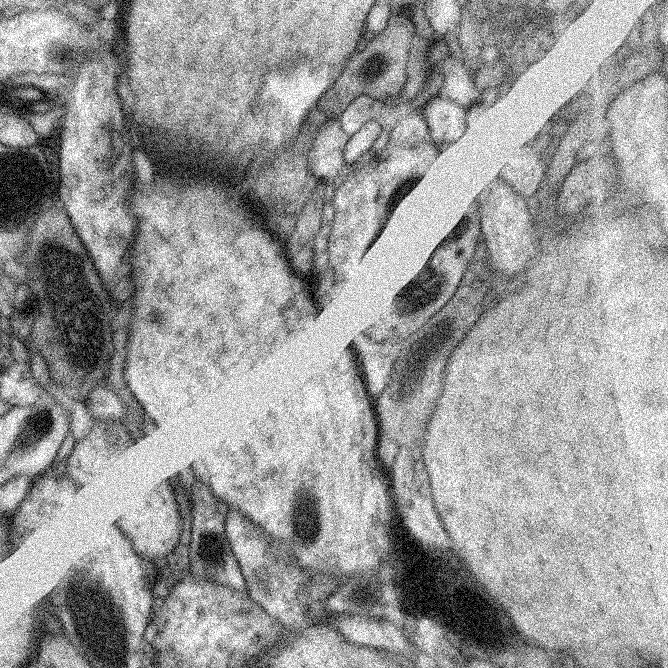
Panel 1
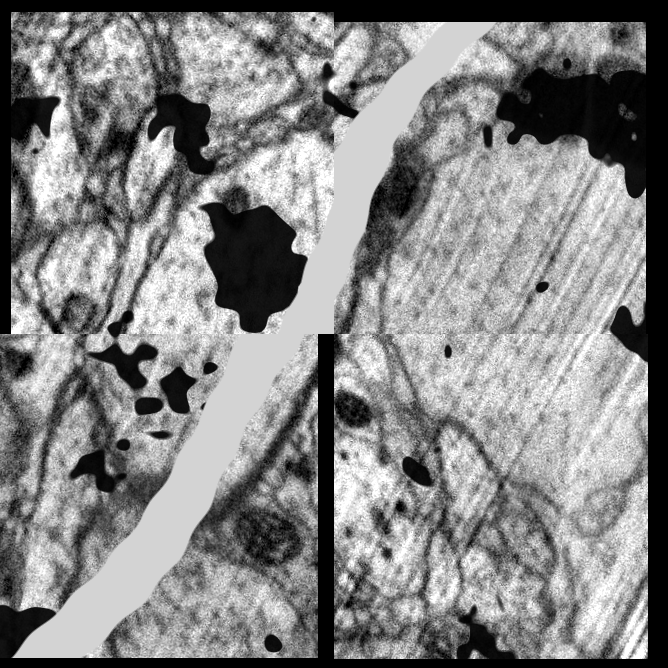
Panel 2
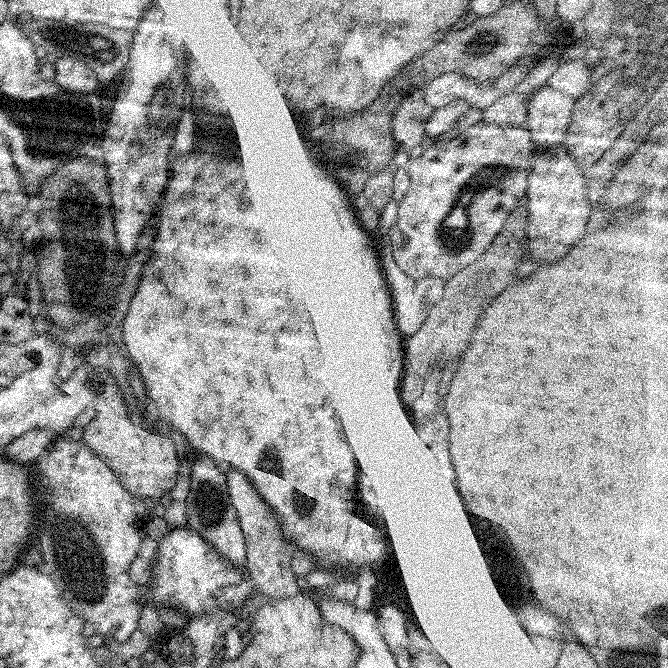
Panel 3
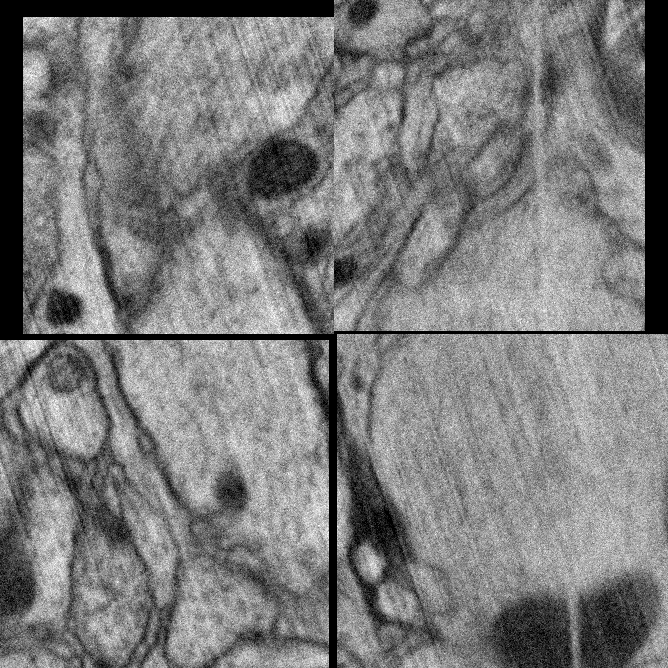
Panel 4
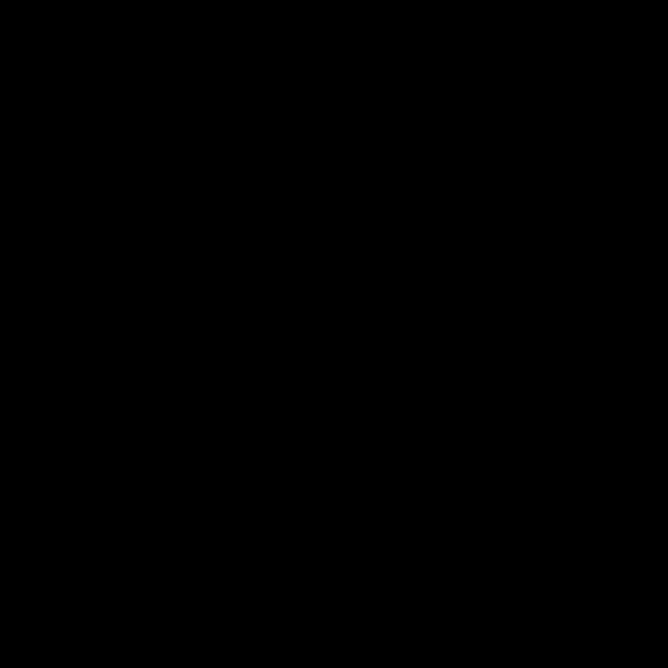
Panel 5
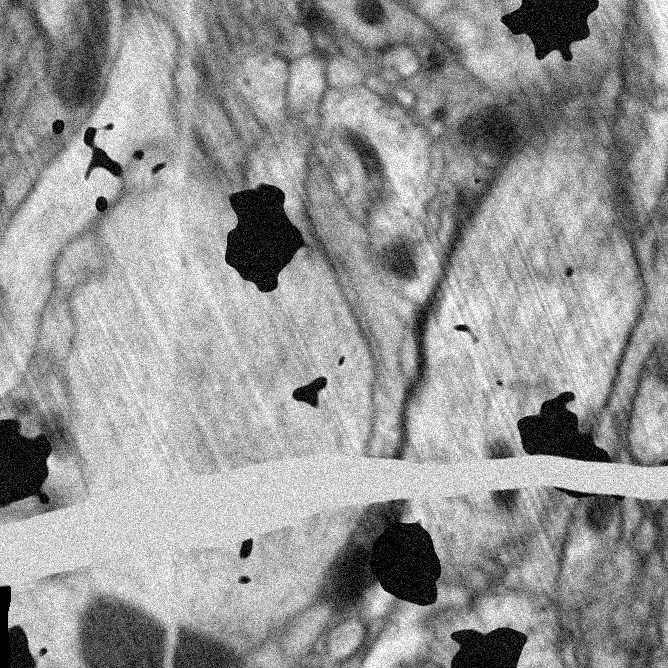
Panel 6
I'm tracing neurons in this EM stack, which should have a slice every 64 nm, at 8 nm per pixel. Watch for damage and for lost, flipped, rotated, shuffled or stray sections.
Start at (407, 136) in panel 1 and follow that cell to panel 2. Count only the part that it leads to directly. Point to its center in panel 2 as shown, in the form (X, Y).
(411, 609)

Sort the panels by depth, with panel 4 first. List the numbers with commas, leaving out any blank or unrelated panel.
4, 2, 6, 3, 1

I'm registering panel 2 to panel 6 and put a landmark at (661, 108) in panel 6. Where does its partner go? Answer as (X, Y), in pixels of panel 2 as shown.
(49, 514)

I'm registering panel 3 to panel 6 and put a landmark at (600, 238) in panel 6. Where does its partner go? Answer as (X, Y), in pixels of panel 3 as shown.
(171, 287)

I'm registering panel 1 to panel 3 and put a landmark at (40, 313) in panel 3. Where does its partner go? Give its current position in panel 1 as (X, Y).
(44, 371)

